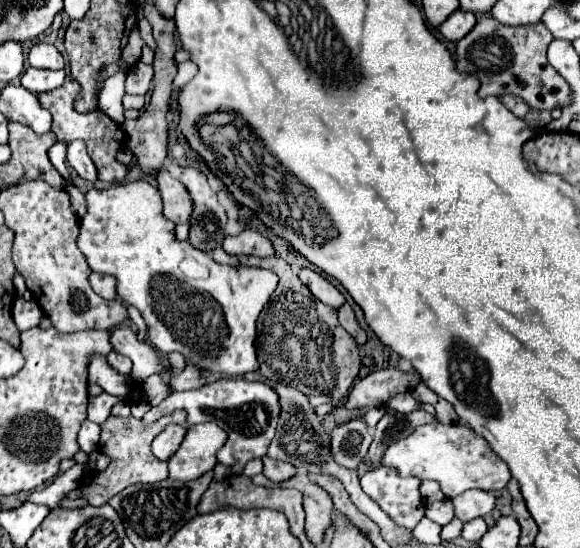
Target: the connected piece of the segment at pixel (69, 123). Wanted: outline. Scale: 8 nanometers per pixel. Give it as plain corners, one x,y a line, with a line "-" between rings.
66,81
62,87
48,91
48,93
40,93
36,95
40,105
44,109
48,109
52,113
52,133
62,139
62,141
74,141
74,139
82,139
88,147
88,155
92,155
92,161
96,163
98,171
100,171
100,181
108,181
108,183
120,183
126,177
126,165
116,161
116,151
122,147
120,143
124,141
124,131
120,129
118,123
114,123
106,113
102,111
90,111
90,113
76,113
72,103
74,97
78,93
78,83
74,81

